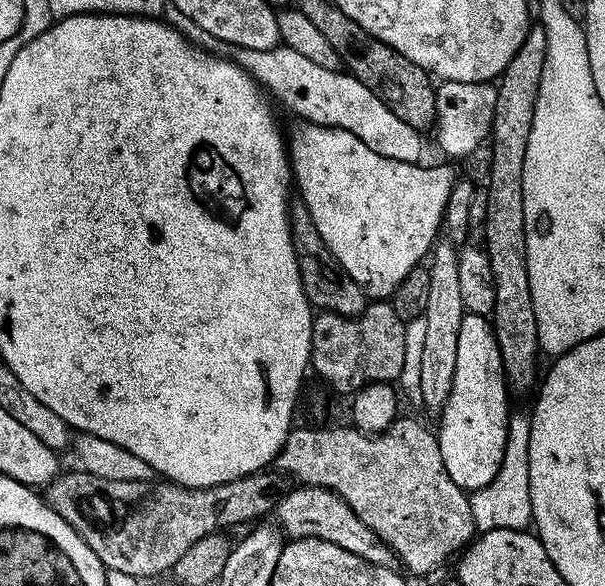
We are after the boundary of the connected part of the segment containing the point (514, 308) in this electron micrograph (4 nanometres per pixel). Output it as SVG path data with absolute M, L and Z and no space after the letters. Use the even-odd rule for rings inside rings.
M532 23L528 26L528 34L526 39L522 39L522 47L518 47L518 51L514 55L514 59L510 59L510 63L506 63L506 67L500 72L498 78L497 102L494 104L494 115L492 130L490 134L490 144L492 143L492 162L488 165L488 194L484 197L484 241L482 247L488 253L490 259L490 268L494 270L494 307L490 314L492 322L492 330L496 333L496 342L498 343L498 351L502 355L502 363L504 364L504 375L509 386L515 385L532 385L535 386L538 381L538 373L536 377L536 357L540 353L540 344L538 343L538 327L534 319L534 299L530 299L530 275L526 271L526 219L524 218L524 208L522 207L522 163L526 163L526 143L530 143L530 127L534 127L534 107L538 103L538 87L542 83L542 67L546 63L546 31L538 23Z

